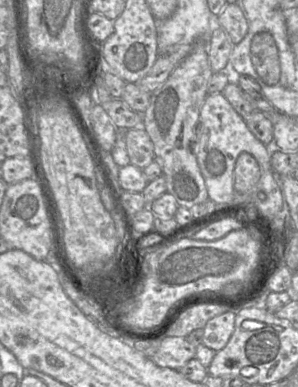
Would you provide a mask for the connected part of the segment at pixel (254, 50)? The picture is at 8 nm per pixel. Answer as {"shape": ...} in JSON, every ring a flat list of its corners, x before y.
{"shape":[[259,32,254,35,250,46,251,62,261,80,267,85,276,85,280,80,278,50,272,35]]}

